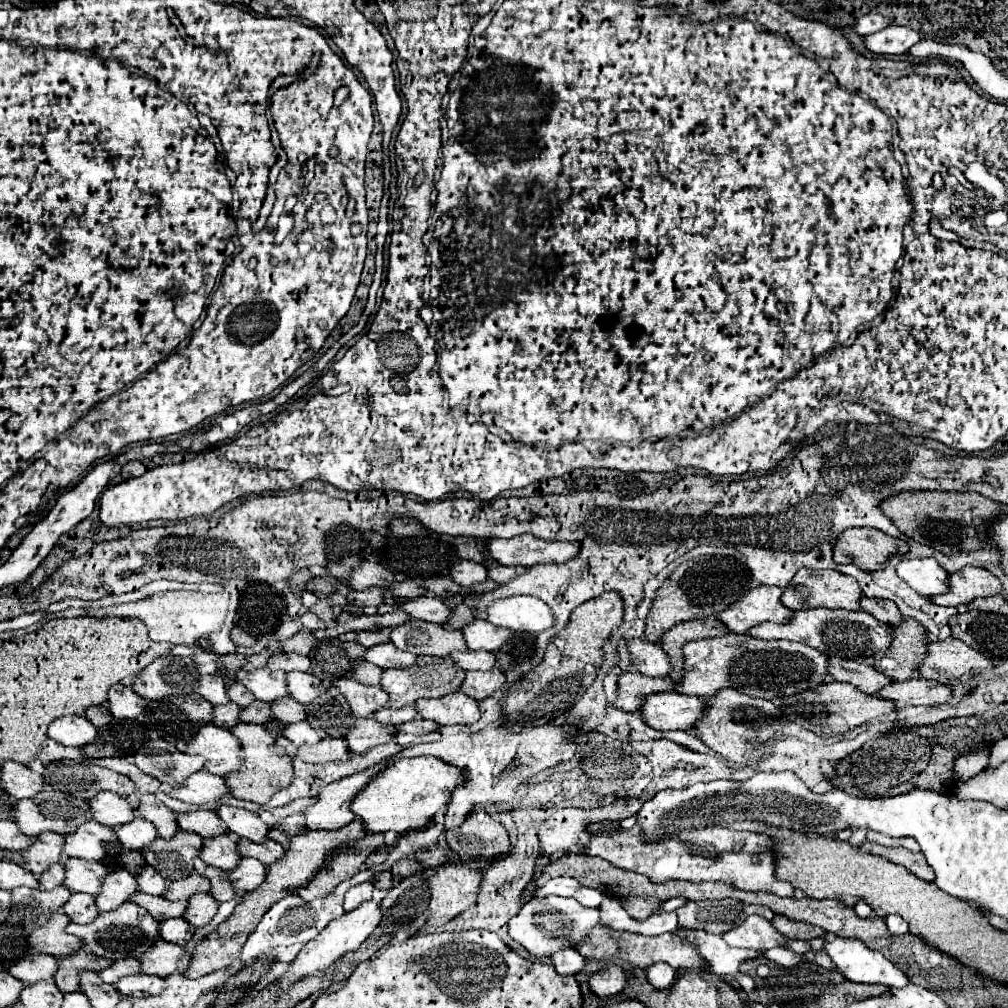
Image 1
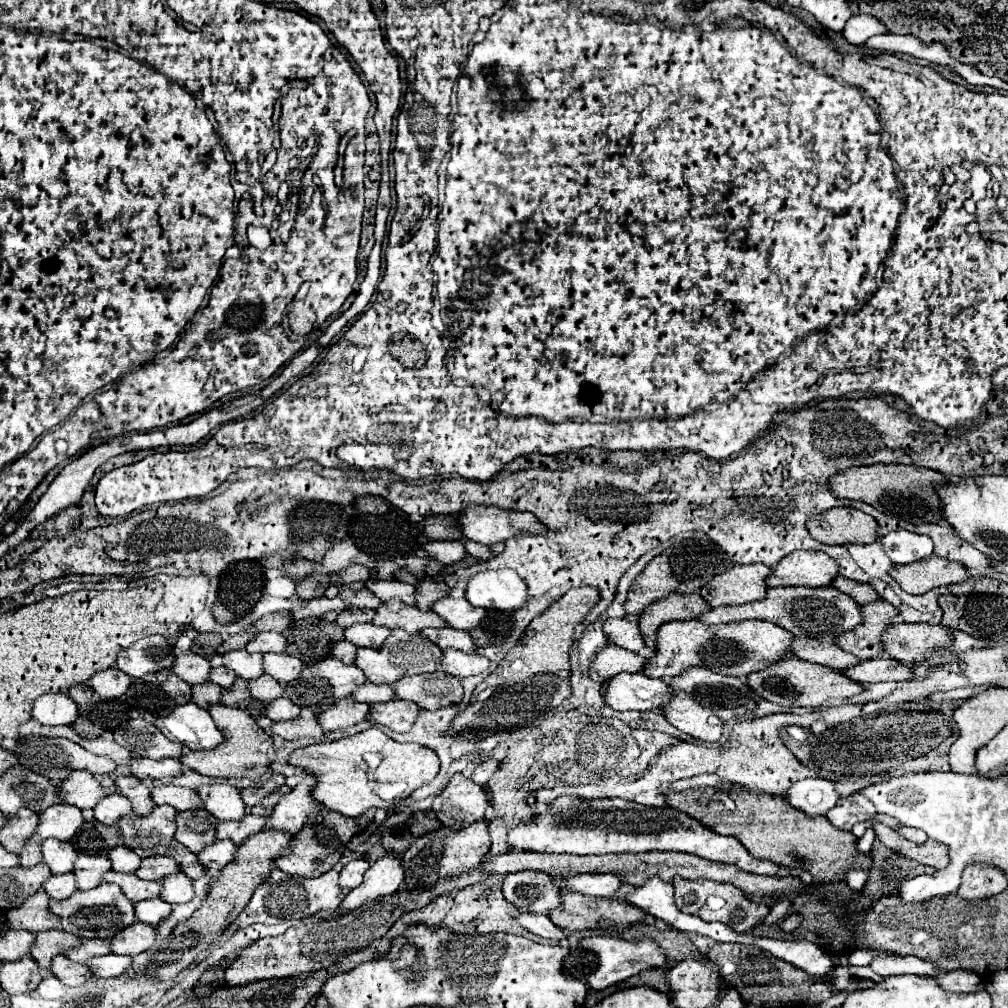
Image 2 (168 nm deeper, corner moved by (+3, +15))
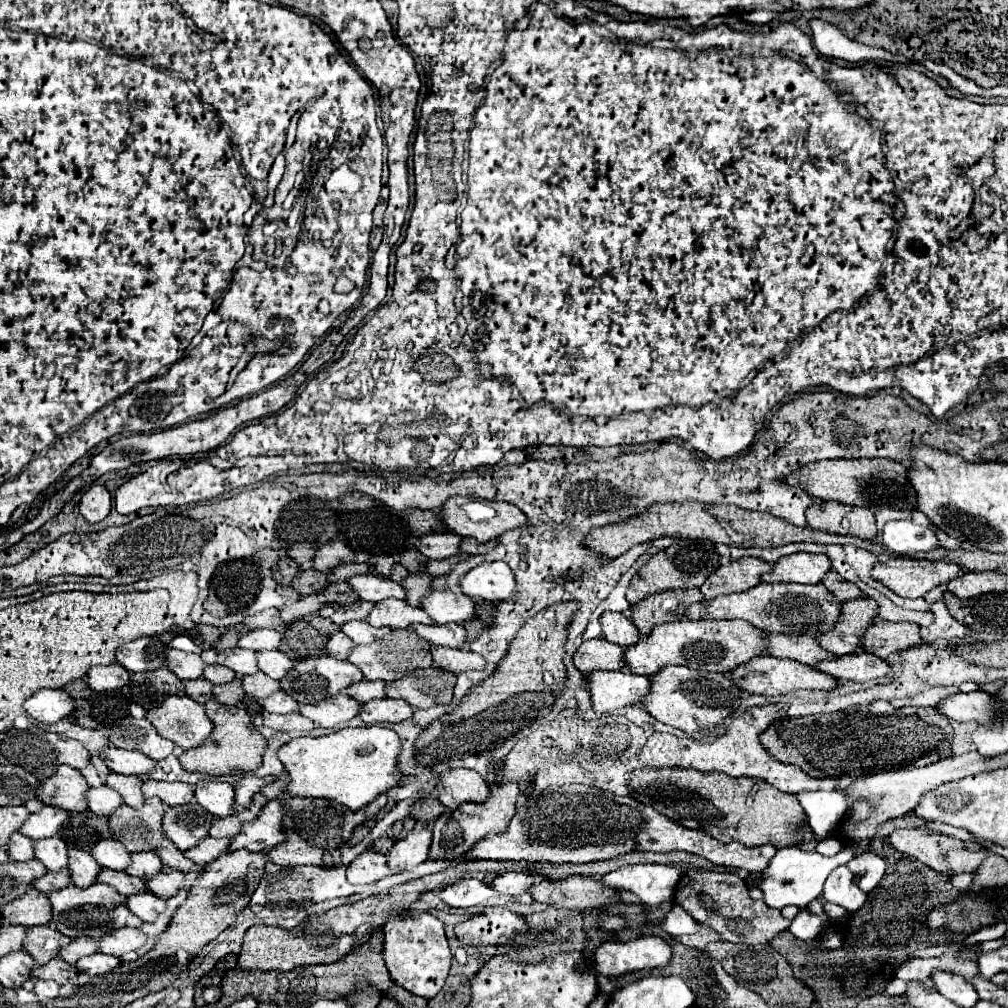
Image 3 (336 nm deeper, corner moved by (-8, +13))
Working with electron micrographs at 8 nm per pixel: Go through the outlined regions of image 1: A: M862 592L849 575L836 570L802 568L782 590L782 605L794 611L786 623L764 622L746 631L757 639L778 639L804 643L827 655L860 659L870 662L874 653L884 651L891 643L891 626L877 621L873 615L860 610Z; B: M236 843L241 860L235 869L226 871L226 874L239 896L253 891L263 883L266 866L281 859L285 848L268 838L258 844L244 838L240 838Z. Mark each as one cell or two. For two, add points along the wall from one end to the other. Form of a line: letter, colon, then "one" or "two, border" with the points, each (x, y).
A: two, border (859, 610), (816, 607), (801, 608), (794, 611)
B: two, border (241, 858), (256, 858), (265, 866)

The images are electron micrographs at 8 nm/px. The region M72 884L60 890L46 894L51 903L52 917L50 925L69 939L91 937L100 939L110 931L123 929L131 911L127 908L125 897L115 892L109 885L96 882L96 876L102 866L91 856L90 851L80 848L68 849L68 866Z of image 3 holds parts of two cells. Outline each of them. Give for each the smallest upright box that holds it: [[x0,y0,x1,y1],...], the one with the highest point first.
[[68,848,102,888],[46,882,132,939]]

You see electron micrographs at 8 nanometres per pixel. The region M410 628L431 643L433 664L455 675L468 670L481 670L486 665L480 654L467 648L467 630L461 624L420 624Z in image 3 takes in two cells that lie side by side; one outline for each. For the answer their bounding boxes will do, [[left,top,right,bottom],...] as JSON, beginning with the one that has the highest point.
[[410,624,467,648],[431,646,486,675]]

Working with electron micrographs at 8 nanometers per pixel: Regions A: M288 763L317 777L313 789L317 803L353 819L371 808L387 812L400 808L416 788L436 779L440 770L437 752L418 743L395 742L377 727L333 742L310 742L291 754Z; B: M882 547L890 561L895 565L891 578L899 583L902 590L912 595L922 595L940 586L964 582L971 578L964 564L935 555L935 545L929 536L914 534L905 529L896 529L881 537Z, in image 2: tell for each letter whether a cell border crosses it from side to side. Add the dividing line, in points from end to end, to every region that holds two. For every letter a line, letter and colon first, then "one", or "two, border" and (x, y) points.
A: one
B: two, border (934, 555), (929, 555), (910, 563), (895, 565)

